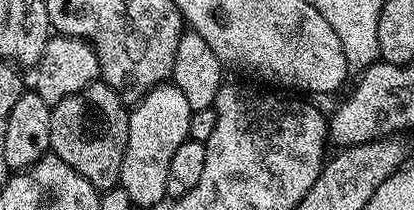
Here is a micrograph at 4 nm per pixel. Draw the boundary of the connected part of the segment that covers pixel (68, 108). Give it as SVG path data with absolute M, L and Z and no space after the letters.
M103 81L87 85L87 89L79 89L79 93L71 93L71 97L52 104L49 151L57 155L59 161L71 165L79 177L87 177L99 193L110 191L121 182L129 113L125 100L111 85Z

